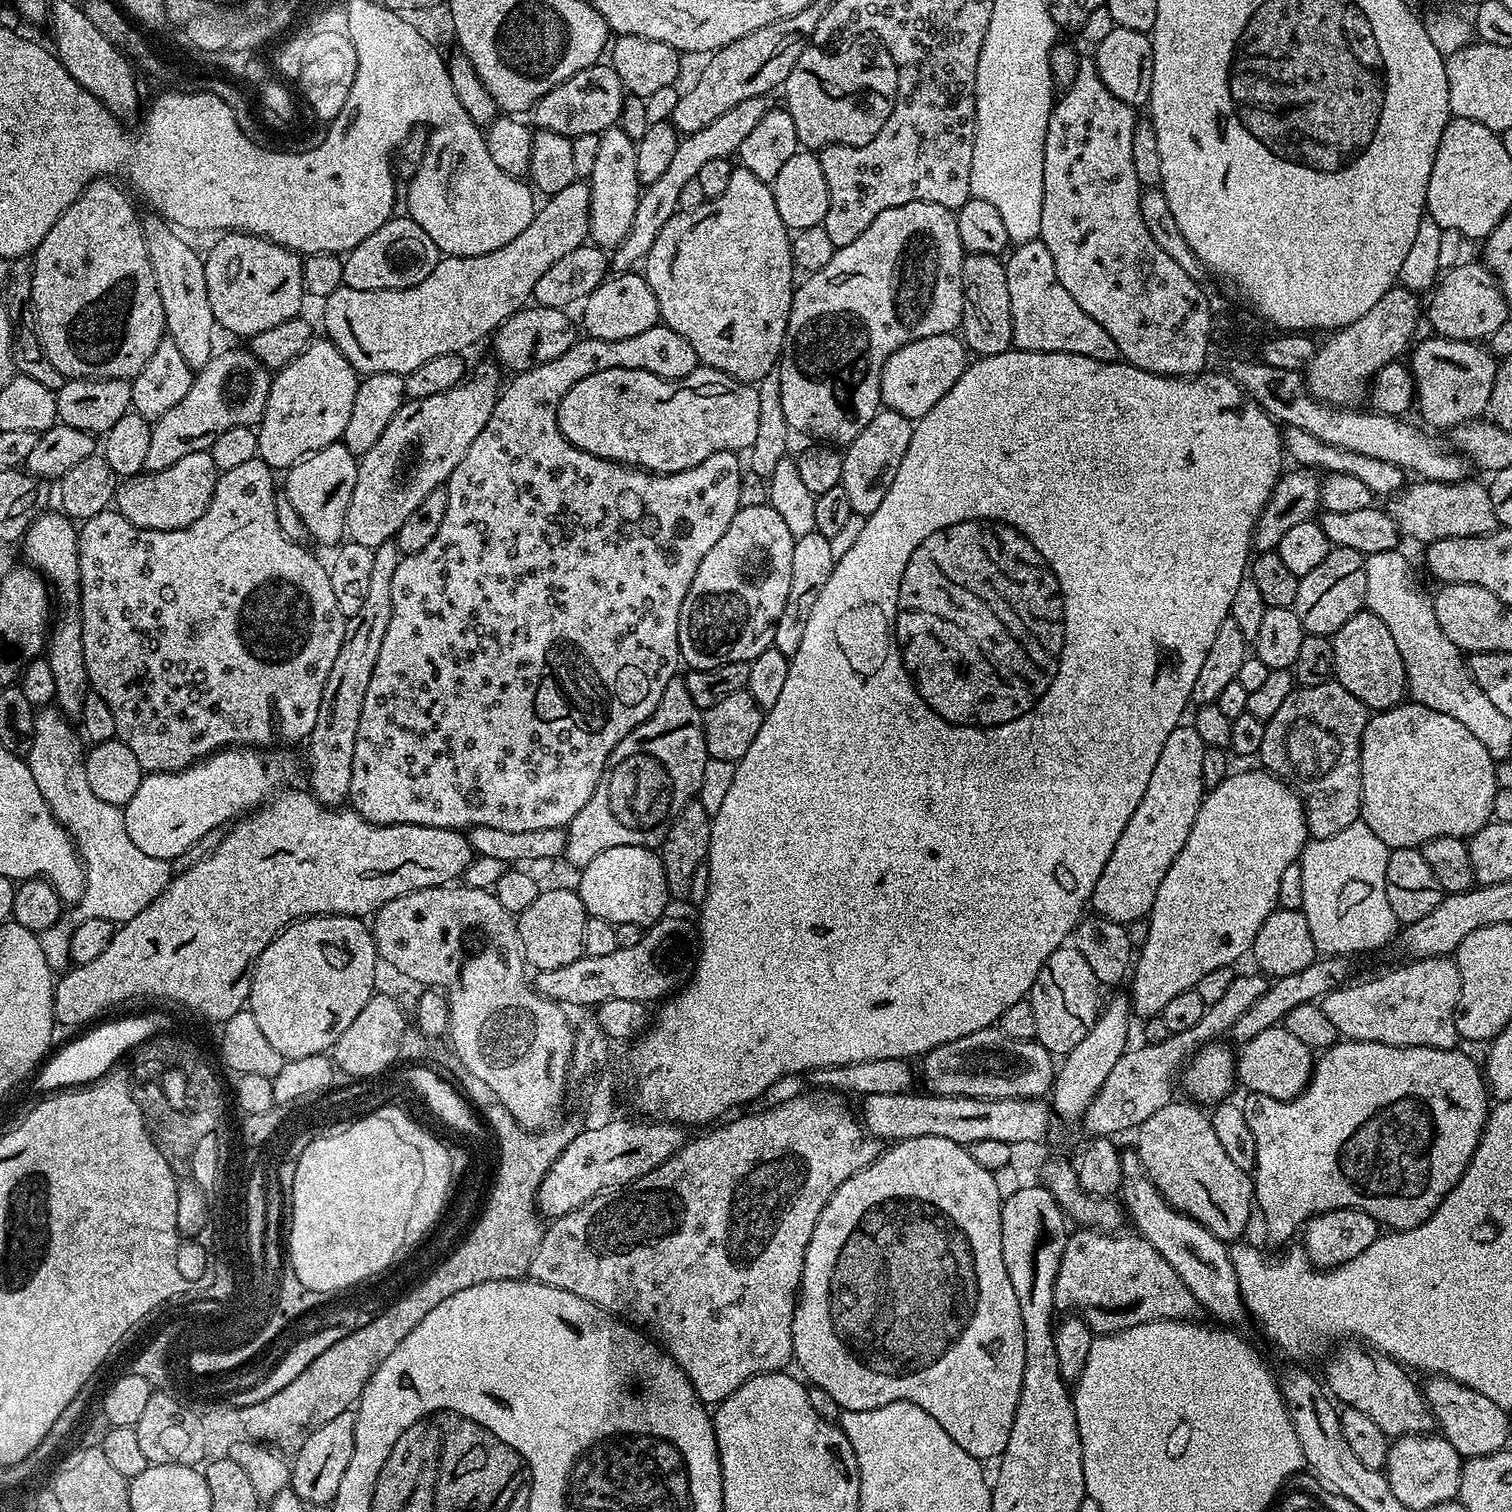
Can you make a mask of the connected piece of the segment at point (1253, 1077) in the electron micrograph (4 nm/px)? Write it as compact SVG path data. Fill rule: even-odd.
M1282 1026L1262 1030L1262 1034L1254 1034L1250 1042L1239 1045L1236 1056L1236 1080L1245 1084L1248 1092L1266 1094L1270 1098L1279 1100L1292 1100L1295 1096L1300 1096L1304 1092L1304 1087L1312 1081L1312 1069L1314 1067L1314 1052L1306 1046L1299 1038L1294 1038L1290 1030Z

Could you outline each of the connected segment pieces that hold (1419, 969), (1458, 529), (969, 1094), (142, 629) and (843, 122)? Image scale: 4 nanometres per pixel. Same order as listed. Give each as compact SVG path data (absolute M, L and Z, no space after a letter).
M1431 956L1425 960L1404 962L1401 968L1364 980L1361 984L1349 982L1335 988L1319 1001L1320 1008L1334 1022L1344 1040L1365 1040L1389 1044L1399 1048L1456 1048L1460 1035L1456 1029L1456 1003L1460 997L1460 971L1452 956Z
M1421 480L1414 483L1416 484L1401 489L1386 504L1386 510L1394 518L1403 537L1429 544L1474 540L1497 529L1493 500L1485 485L1470 480L1450 484Z
M999 1027L974 1030L966 1038L946 1042L922 1057L924 1084L934 1096L966 1098L1044 1098L1051 1093L1054 1079L1054 1057L1035 1040L1006 1038Z
M262 459L242 462L235 470L226 470L216 477L214 494L210 506L206 506L206 514L198 518L198 522L190 522L182 530L146 530L142 526L134 526L120 512L115 510L105 510L94 514L94 518L83 521L78 528L78 562L80 563L80 617L82 618L82 654L86 654L86 674L91 691L97 692L110 706L110 714L114 714L115 739L121 740L138 758L138 766L145 773L149 772L180 772L184 768L189 768L192 764L197 764L205 756L211 756L214 752L219 752L233 746L264 746L260 744L296 744L307 741L308 736L314 730L314 722L318 719L318 706L322 702L322 690L326 686L326 678L330 678L330 670L334 667L334 658L338 658L338 650L342 648L342 638L344 637L344 625L346 618L342 610L338 610L338 602L334 598L334 590L330 587L330 574L328 568L303 544L290 542L286 534L282 534L282 526L278 526L278 510L276 509L276 498L278 495L278 484L272 481L274 469Z
M852 38L835 50L824 46L807 46L785 78L782 92L786 111L790 118L794 118L797 141L805 149L819 150L831 144L862 146L870 142L870 138L874 138L874 134L878 134L882 126L886 126L886 118L890 118L894 110L898 94L898 70L894 58L875 38Z

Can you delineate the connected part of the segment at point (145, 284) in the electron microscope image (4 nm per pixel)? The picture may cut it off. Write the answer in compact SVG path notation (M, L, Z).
M101 178L92 180L85 186L83 194L60 215L58 222L54 222L54 226L50 226L50 234L46 234L46 238L42 238L32 261L32 310L36 322L36 332L40 336L40 345L46 358L50 358L50 362L54 362L56 369L66 378L89 376L95 380L131 381L132 377L142 370L142 366L146 366L146 362L150 362L150 354L154 354L154 350L158 350L158 342L162 342L166 338L162 298L158 298L158 282L154 282L150 254L146 254L146 238L140 225L141 217L136 216L136 208L132 205L131 198L118 185L111 184L110 181L111 179Z

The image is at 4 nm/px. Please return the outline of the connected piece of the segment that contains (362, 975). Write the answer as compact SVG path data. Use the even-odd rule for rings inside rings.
M306 916L283 928L256 959L247 1007L285 1060L327 1053L374 994L376 964L372 930L361 917Z

